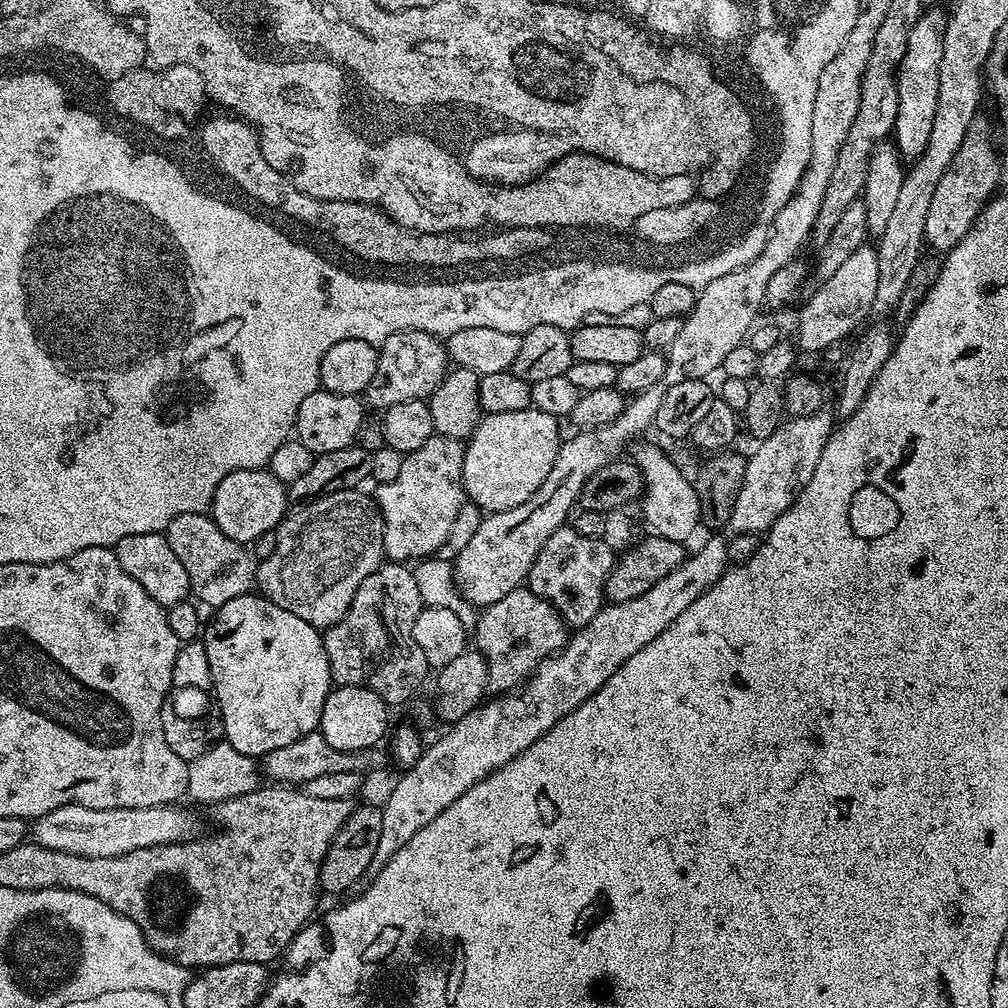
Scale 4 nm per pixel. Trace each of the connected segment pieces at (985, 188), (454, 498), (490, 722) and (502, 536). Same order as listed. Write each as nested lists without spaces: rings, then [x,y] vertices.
[[[977,114],[970,122],[970,130],[966,130],[966,138],[962,138],[962,146],[958,146],[958,154],[954,154],[954,162],[942,174],[942,182],[934,189],[934,198],[930,202],[930,210],[926,213],[926,230],[924,243],[939,254],[946,254],[972,228],[972,223],[980,217],[984,205],[993,199],[996,187],[1002,184],[1000,178],[1000,153],[994,139],[994,124]]]
[[[435,434],[418,449],[409,451],[402,462],[402,470],[394,482],[379,485],[374,492],[379,519],[382,521],[384,554],[392,562],[416,562],[421,558],[439,553],[442,542],[454,526],[454,518],[466,503],[464,490],[464,449],[465,445],[453,437]]]
[[[724,540],[706,541],[701,552],[685,555],[678,570],[670,570],[670,574],[666,574],[662,582],[654,582],[646,594],[601,608],[586,627],[569,639],[559,654],[541,662],[519,690],[485,699],[480,707],[466,714],[466,718],[455,721],[441,740],[429,743],[422,758],[401,775],[404,777],[393,786],[388,801],[382,804],[382,834],[378,837],[378,850],[374,850],[370,866],[366,866],[364,880],[371,882],[378,878],[382,866],[386,866],[386,862],[390,862],[390,858],[394,858],[422,826],[430,826],[446,806],[458,802],[470,786],[522,754],[522,750],[534,746],[550,726],[578,710],[578,706],[591,698],[608,681],[610,674],[626,662],[626,658],[654,642],[654,638],[658,638],[658,634],[662,634],[662,630],[666,630],[694,598],[713,588],[728,563]]]
[[[635,393],[627,403],[620,417],[600,428],[580,430],[560,445],[560,453],[546,474],[546,482],[538,486],[538,490],[522,506],[514,506],[510,510],[490,512],[478,526],[474,538],[462,549],[454,561],[456,587],[465,601],[479,606],[487,606],[498,602],[498,598],[506,598],[515,588],[521,587],[528,579],[528,572],[534,566],[542,546],[546,546],[546,538],[554,534],[554,530],[565,527],[577,507],[582,486],[594,474],[606,466],[612,459],[619,457],[620,452],[635,436],[651,429],[656,422],[658,405],[656,394]]]

